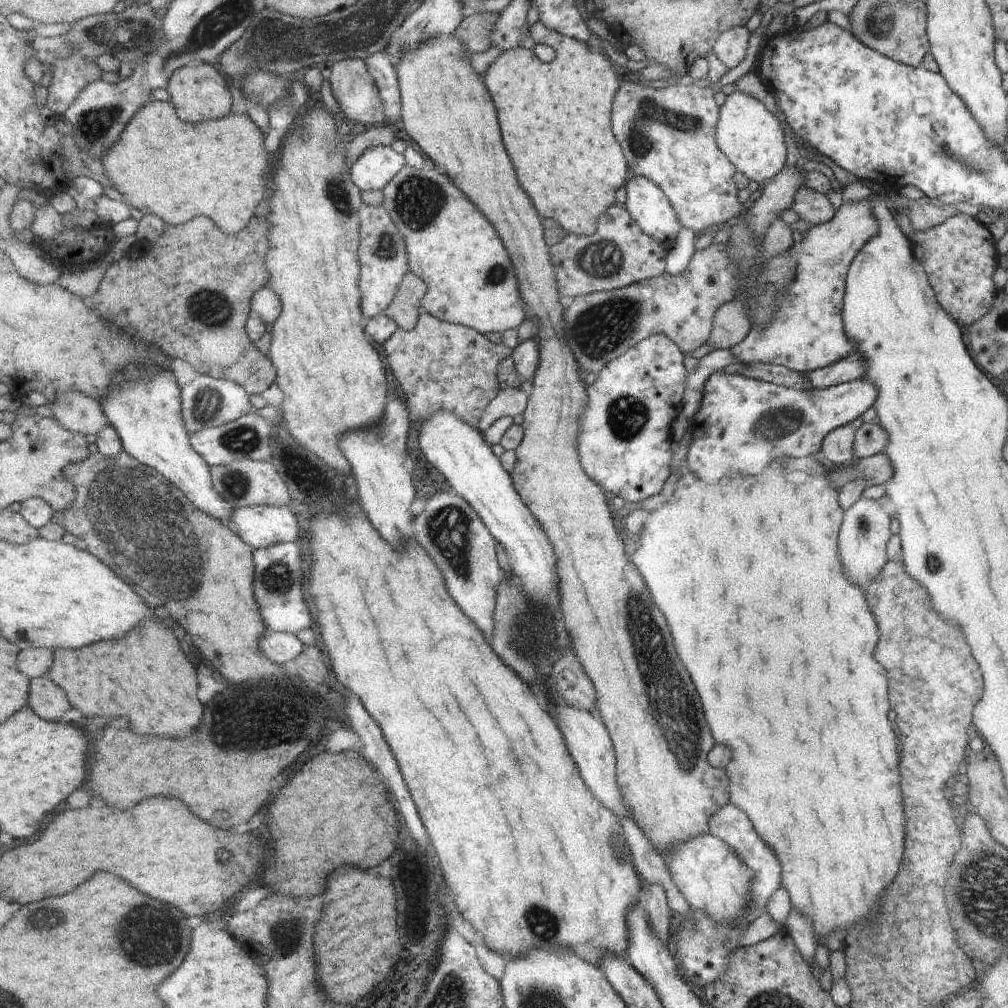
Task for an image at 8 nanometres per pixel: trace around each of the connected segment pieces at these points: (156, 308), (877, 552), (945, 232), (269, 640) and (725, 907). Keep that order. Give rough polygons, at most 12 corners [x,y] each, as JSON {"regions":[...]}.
{"regions":[[[267,216],[208,217],[108,267],[93,306],[201,375],[260,395],[248,336]],[[856,499],[838,527],[845,576],[865,584],[886,562],[890,510]],[[956,213],[924,232],[895,216],[939,307],[965,326],[997,289],[985,226]],[[268,630],[261,649],[281,665],[295,661],[306,646],[295,635]],[[706,832],[664,858],[691,907],[744,917],[755,875]]]}

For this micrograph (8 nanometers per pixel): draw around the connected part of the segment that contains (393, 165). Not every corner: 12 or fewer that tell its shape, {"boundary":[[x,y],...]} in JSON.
{"boundary":[[377,146],[350,166],[361,191],[384,190],[406,166]]}

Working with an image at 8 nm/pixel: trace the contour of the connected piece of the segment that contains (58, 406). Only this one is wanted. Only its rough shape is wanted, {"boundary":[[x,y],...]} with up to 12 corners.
{"boundary":[[78,391],[50,402],[66,430],[99,435],[110,423],[101,402]]}

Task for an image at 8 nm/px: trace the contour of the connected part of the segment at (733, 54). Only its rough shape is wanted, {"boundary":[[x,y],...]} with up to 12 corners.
{"boundary":[[745,26],[719,34],[711,53],[727,69],[745,57]]}

